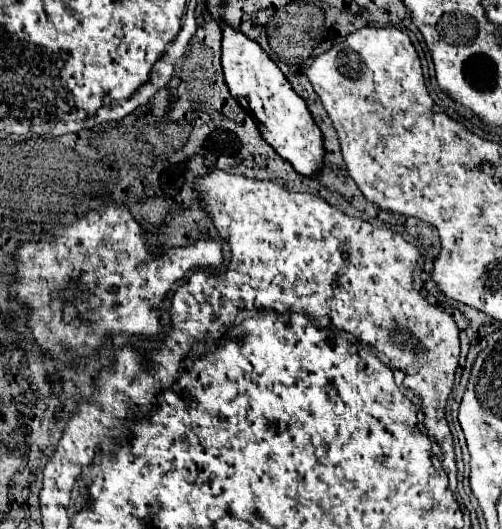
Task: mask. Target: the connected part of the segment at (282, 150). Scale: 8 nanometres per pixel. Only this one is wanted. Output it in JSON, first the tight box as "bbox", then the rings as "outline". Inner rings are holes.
{"bbox":[222,26,324,178],"outline":[[[222,26],[222,68],[224,80],[230,88],[230,94],[250,110],[256,120],[262,138],[286,160],[294,166],[294,170],[306,178],[320,174],[324,166],[324,136],[316,126],[306,102],[292,90],[290,82],[272,62],[272,58],[256,44],[246,38],[242,32]]]}

